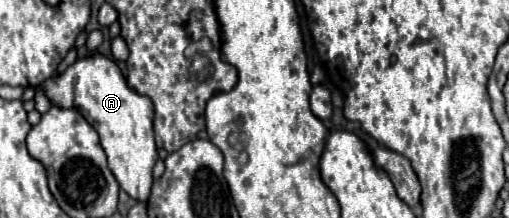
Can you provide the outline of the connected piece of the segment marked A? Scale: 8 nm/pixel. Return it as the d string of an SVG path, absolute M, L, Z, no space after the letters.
M95 53L87 59L79 59L67 67L59 77L49 77L39 85L59 107L75 107L99 133L101 147L107 155L109 169L119 181L121 189L137 201L147 201L153 185L153 167L157 161L157 143L153 129L153 103L149 97L137 95L129 89L121 69L115 61Z

